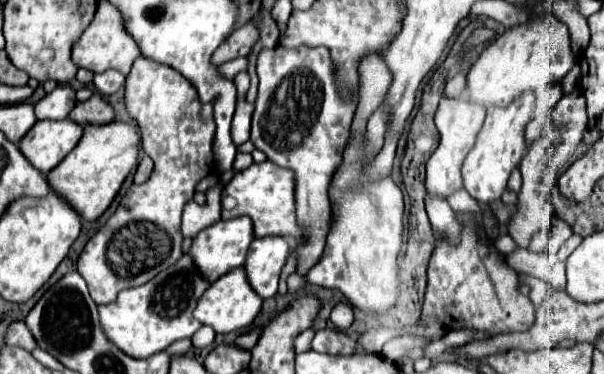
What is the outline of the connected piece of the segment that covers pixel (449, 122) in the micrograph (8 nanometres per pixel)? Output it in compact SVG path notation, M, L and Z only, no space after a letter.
M445 95L441 97L437 113L435 113L435 125L439 131L439 147L427 161L427 191L429 193L441 193L443 197L449 197L453 191L463 187L461 167L481 131L483 121L485 121L483 105L469 101L465 95L457 99L449 99Z

